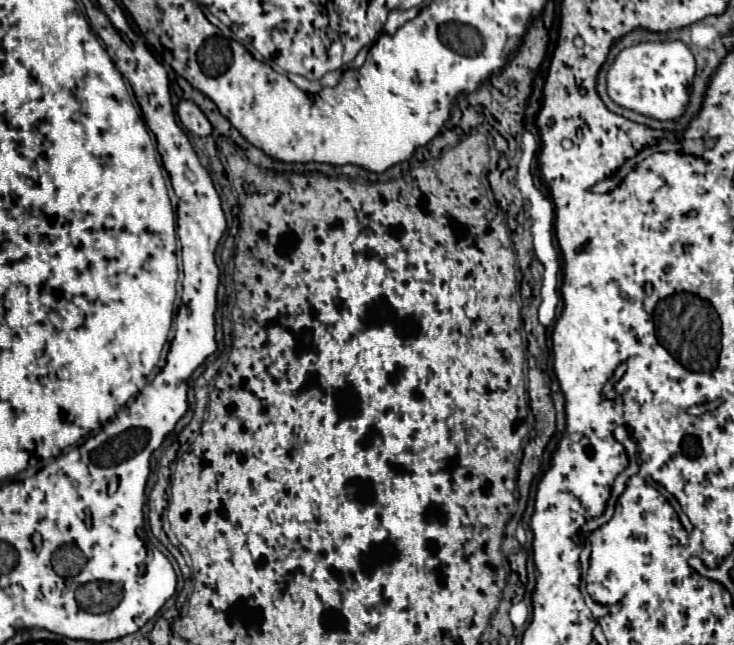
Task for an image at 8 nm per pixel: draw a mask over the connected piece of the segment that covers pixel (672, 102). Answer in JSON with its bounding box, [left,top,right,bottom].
[608,41,696,121]

